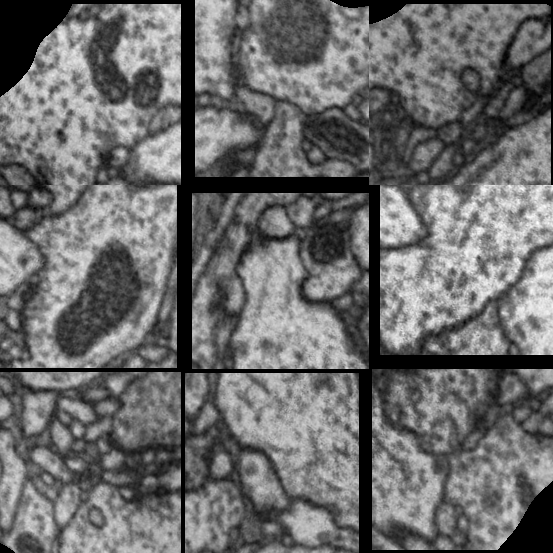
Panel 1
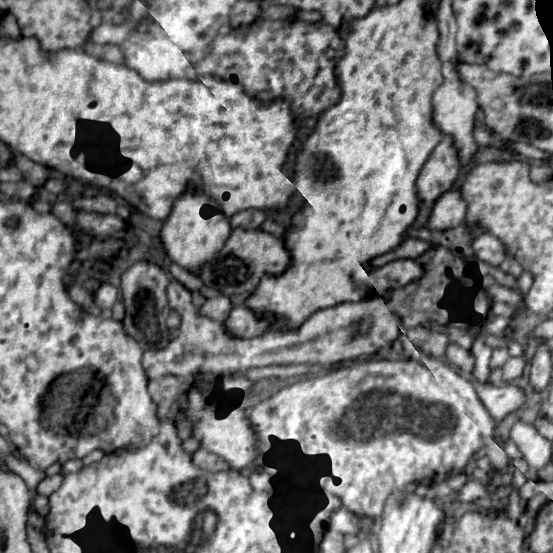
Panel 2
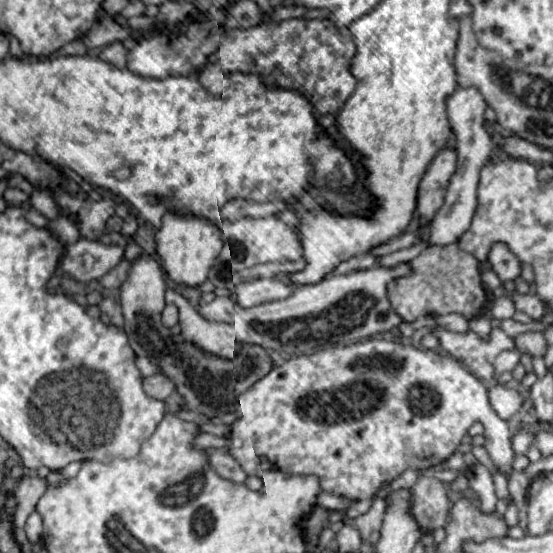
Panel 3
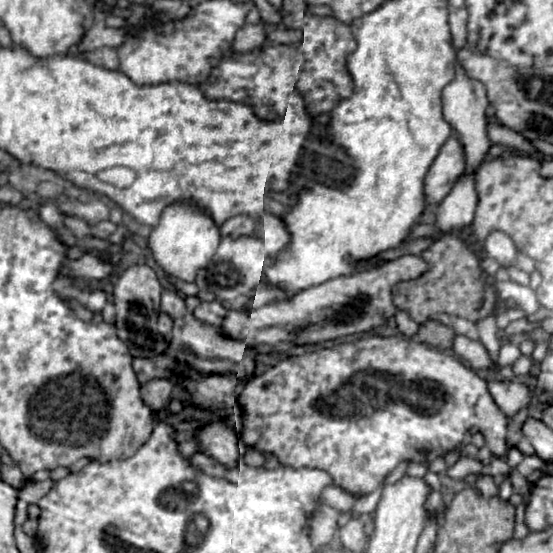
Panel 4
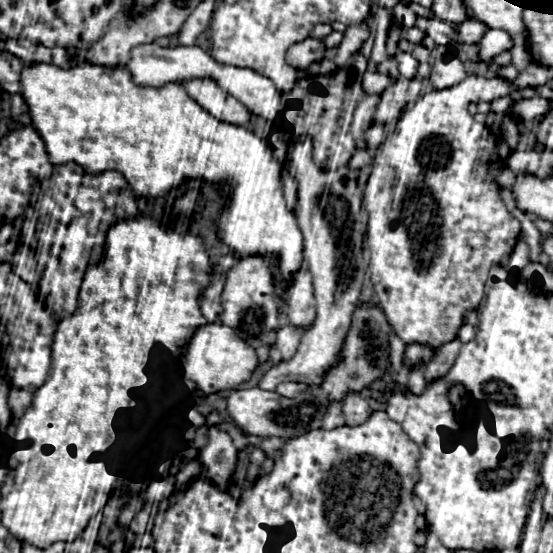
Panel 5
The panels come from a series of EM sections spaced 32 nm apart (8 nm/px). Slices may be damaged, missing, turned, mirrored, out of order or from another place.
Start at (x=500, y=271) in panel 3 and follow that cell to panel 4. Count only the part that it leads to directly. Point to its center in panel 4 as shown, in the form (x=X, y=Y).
(x=501, y=247)

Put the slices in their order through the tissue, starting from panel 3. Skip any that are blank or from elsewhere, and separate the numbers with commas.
3, 5, 4, 2, 1

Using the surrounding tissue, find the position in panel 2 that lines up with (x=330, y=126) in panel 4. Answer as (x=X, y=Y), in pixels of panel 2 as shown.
(x=320, y=131)

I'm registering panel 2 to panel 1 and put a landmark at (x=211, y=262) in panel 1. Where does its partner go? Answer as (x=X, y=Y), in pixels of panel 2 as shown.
(x=303, y=359)

